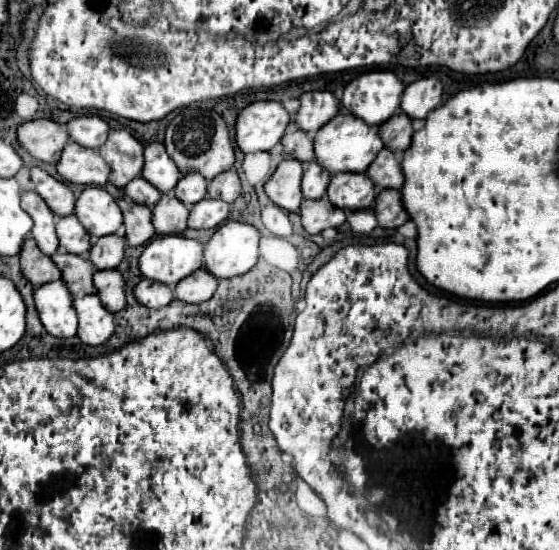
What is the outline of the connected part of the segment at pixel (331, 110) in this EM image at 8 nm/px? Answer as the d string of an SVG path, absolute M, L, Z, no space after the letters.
M312 91L300 97L302 107L296 113L296 123L302 131L316 133L322 125L326 125L334 115L340 113L338 97L330 91Z

